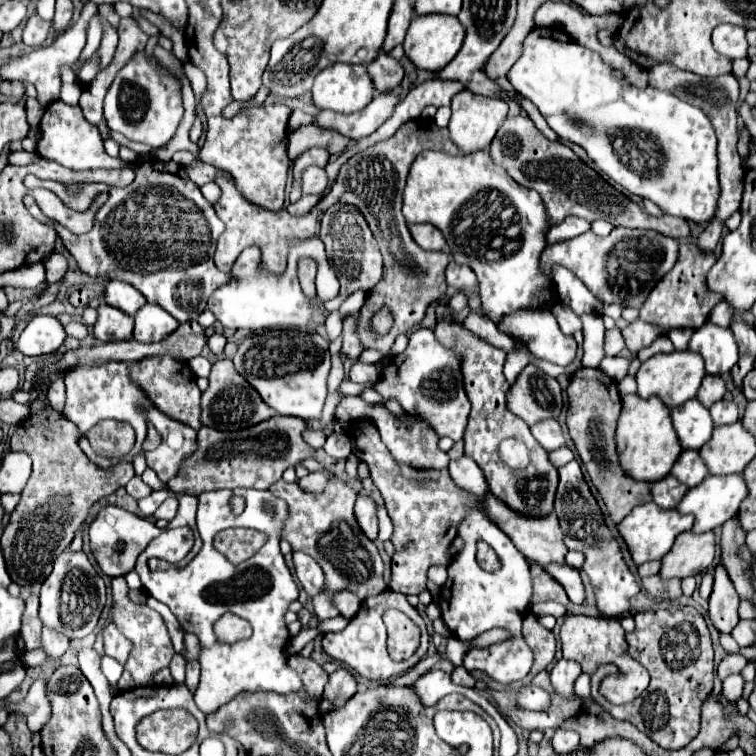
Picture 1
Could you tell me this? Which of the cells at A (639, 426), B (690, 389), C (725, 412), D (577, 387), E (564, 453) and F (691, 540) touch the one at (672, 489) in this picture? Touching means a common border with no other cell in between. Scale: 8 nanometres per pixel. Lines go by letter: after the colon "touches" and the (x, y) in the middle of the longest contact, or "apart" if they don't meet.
A: touches (660, 478)
B: apart
C: apart
D: touches (650, 492)
E: apart
F: apart

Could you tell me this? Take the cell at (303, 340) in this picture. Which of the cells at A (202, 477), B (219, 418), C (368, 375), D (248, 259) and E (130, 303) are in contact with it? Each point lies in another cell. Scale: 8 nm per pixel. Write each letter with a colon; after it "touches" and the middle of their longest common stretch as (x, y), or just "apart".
A: touches (292, 416)
B: touches (252, 386)
C: apart
D: touches (288, 327)
E: apart

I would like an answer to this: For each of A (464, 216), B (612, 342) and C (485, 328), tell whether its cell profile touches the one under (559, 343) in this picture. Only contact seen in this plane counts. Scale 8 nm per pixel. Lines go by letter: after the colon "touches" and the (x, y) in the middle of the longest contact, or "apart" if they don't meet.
A: touches (509, 314)
B: apart
C: touches (502, 331)

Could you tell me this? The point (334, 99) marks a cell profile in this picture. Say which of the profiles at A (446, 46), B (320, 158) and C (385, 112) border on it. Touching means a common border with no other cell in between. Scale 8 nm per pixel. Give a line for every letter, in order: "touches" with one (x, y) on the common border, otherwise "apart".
A: apart
B: apart
C: touches (351, 112)

